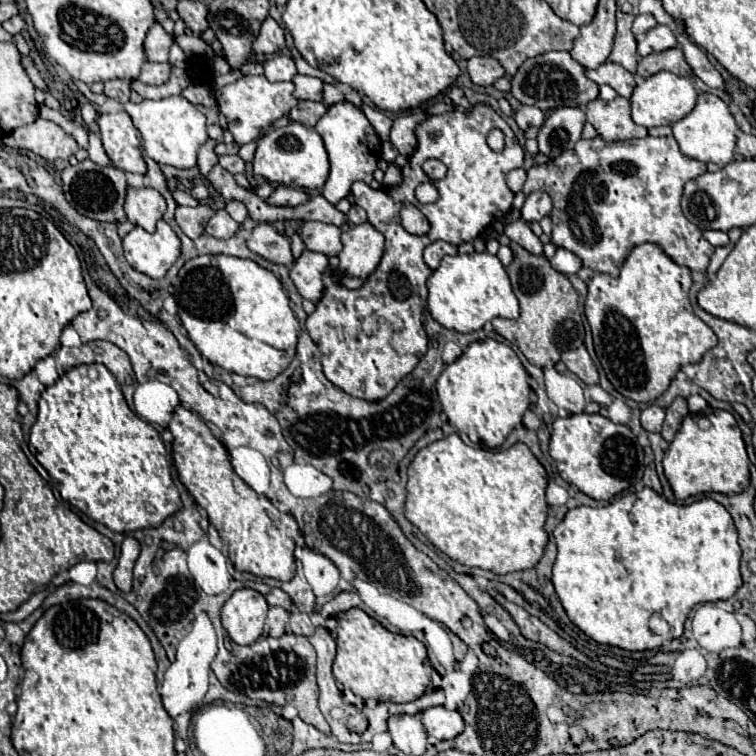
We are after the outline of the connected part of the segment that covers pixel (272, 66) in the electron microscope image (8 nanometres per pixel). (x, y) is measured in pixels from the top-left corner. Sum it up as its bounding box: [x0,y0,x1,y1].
[264,56,296,82]

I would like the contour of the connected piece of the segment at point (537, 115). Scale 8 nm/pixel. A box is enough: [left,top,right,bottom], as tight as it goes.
[514,106,544,130]

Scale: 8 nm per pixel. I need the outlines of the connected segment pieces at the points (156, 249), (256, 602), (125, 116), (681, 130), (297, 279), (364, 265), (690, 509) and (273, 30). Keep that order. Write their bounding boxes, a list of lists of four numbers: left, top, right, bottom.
[[124,220,180,280],[222,588,268,644],[96,110,146,174],[672,92,738,166],[290,250,328,302],[340,222,384,278],[552,488,742,650],[252,18,284,54]]

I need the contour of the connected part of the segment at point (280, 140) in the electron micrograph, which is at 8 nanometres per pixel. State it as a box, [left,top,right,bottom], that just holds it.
[252,122,330,190]

